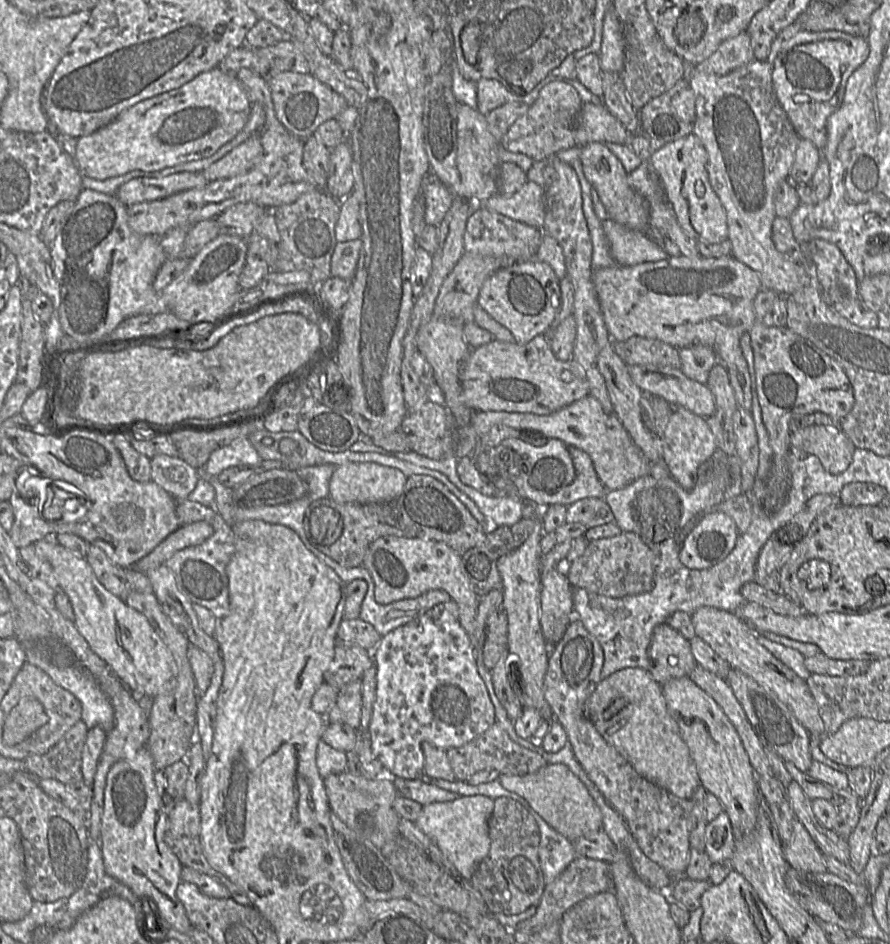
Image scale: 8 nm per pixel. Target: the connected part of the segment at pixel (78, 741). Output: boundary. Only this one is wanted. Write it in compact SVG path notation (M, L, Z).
M80 719L45 754L31 755L23 762L37 779L56 779L64 785L83 781L82 751L88 727Z

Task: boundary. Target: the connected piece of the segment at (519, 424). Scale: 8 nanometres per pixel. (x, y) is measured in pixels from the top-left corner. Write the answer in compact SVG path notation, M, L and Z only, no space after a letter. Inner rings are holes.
M592 394L565 406L551 414L507 411L474 411L468 425L457 427L457 446L454 456L458 459L474 456L479 448L480 437L494 425L506 425L516 430L533 432L532 435L544 439L557 438L588 453L595 471L607 491L621 489L637 479L649 475L649 463L634 443L616 414L608 414Z

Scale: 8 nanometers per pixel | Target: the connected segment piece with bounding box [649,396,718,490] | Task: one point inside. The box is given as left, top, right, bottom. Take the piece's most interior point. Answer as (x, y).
(687, 440)

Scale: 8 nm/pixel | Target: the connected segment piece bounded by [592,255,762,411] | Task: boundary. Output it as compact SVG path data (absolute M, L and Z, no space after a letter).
M684 255L668 257L657 262L643 262L633 266L617 265L607 268L601 268L592 272L592 283L598 297L601 313L613 341L625 341L632 336L641 336L649 339L660 340L677 349L692 345L704 345L711 348L717 356L718 364L722 365L729 376L730 384L733 388L734 395L738 407L751 411L752 407L752 390L748 366L743 357L740 338L749 332L755 322L755 313L753 309L753 301L758 292L762 289L762 283L758 274L751 268L735 259L732 255L712 258L698 256L695 258L688 258Z

